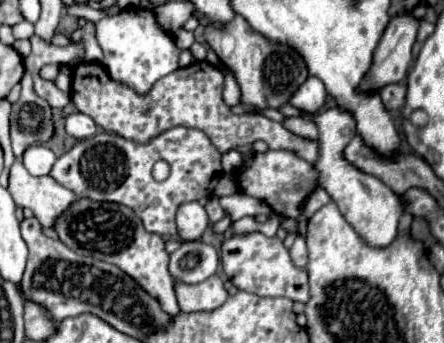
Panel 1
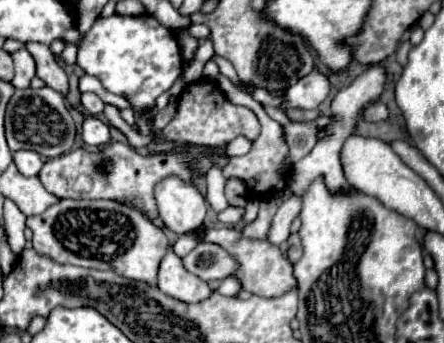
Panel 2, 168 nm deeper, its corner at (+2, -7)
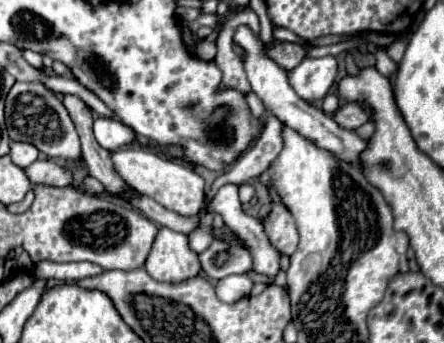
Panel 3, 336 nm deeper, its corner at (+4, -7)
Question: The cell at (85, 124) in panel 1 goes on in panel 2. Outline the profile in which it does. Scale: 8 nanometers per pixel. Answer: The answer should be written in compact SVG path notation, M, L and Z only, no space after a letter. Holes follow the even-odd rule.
M89 117L83 123L83 141L89 145L107 145L111 141L111 127L109 123L101 121L99 117Z

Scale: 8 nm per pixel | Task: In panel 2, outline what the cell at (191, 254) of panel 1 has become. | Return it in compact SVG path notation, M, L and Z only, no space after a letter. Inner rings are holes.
M215 243L197 245L187 257L183 257L183 265L203 281L225 279L227 275L233 275L233 271L237 271L237 261L233 259L233 255L229 255L221 245Z

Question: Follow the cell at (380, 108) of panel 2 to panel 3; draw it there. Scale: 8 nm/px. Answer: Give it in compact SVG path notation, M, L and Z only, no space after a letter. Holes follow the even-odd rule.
M349 103L345 107L341 107L335 115L335 121L345 127L345 129L357 129L359 125L363 125L369 119L367 111L359 105L359 103Z

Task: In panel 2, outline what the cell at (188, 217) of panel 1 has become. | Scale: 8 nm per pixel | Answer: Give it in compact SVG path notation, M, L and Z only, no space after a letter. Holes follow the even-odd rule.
M169 175L157 183L155 201L159 217L177 235L199 227L207 213L207 201L199 187L177 175Z

